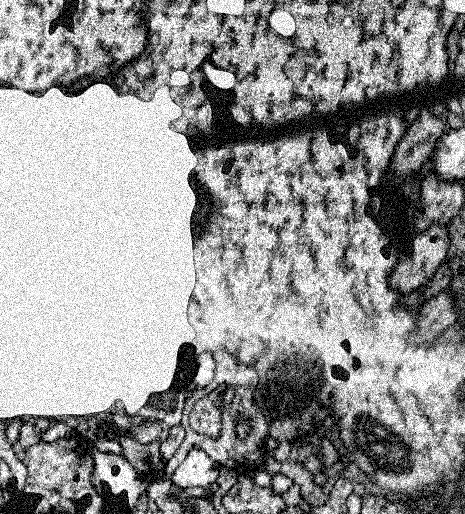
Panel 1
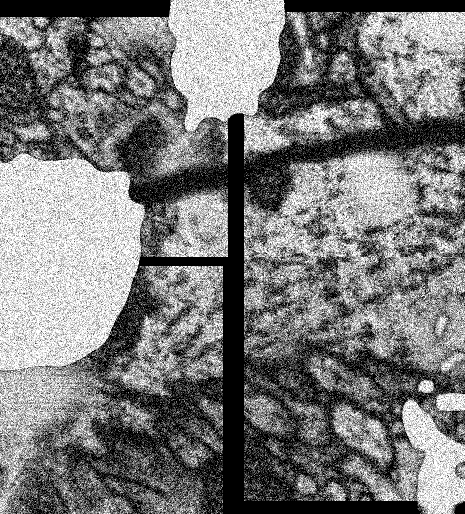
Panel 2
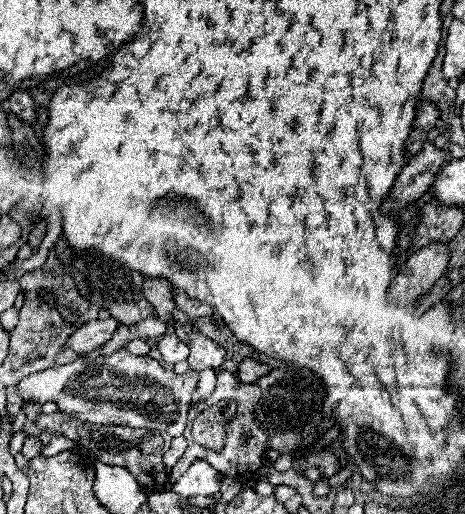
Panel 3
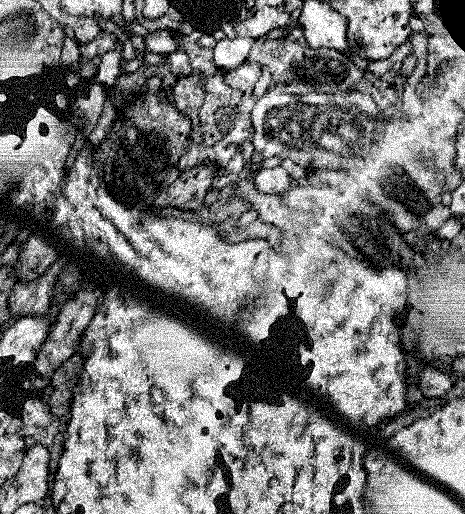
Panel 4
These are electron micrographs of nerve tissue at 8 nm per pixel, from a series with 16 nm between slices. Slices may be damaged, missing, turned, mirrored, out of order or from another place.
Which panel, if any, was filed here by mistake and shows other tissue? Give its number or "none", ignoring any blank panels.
none

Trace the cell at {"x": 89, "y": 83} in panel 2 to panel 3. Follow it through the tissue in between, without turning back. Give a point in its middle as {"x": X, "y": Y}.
{"x": 0, "y": 341}

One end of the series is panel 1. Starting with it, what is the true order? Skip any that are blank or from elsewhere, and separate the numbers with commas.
1, 3, 4, 2

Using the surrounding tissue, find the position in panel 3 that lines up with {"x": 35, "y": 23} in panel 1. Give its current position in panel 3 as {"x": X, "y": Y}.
{"x": 33, "y": 11}

